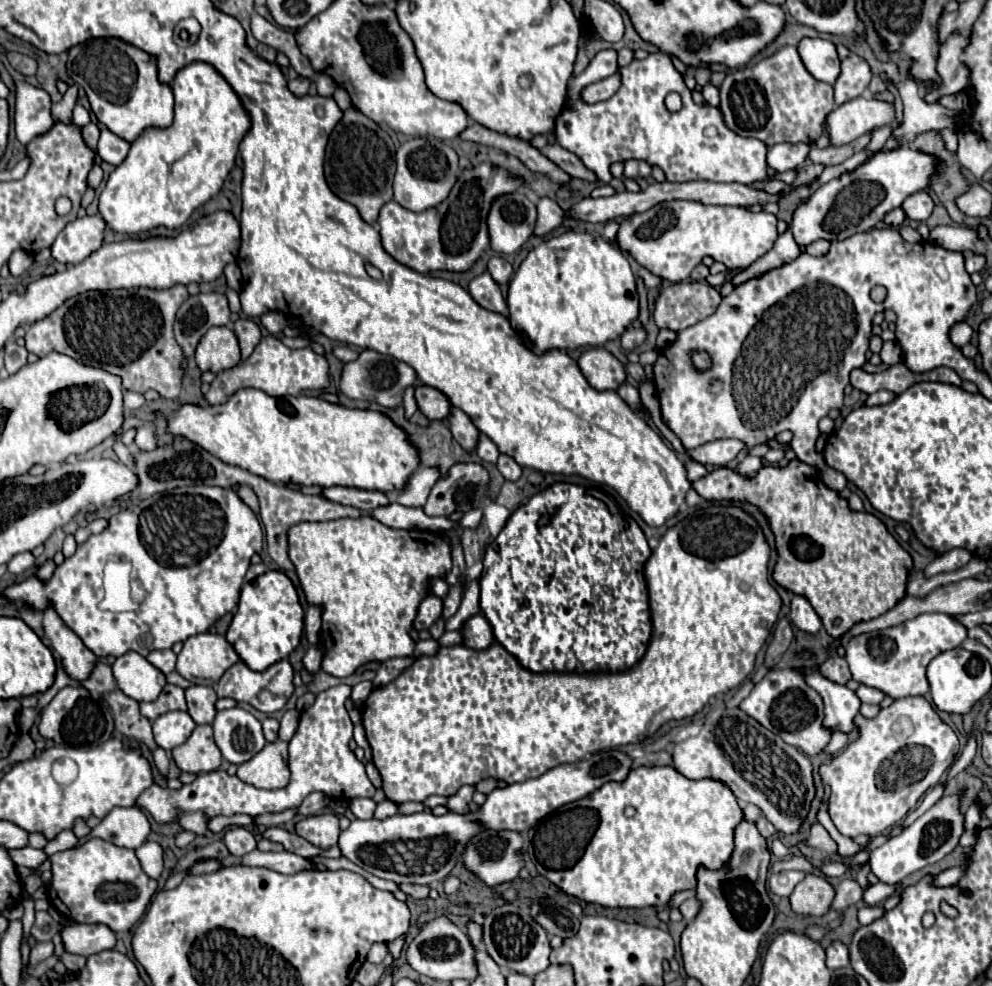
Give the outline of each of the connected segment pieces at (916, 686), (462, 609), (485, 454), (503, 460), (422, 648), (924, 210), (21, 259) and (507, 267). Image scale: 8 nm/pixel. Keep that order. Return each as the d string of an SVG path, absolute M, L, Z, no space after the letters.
M923 614L901 626L887 628L883 632L869 632L867 636L855 636L845 644L845 660L859 684L881 690L893 700L907 696L923 696L929 692L929 682L925 676L927 664L951 648L961 646L967 638L967 628L959 624L949 614Z
M475 578L467 584L465 598L463 598L457 614L445 622L445 628L447 630L459 630L469 618L477 616L479 612L481 612L481 608L479 608L479 580Z
M479 434L479 442L477 442L475 452L477 452L477 456L479 456L481 460L485 460L485 462L493 462L493 464L495 464L495 460L497 460L497 456L499 456L497 446L495 446L485 434Z
M501 454L497 460L497 468L499 472L507 478L507 480L517 480L521 476L521 466L507 454Z
M421 640L415 646L415 656L433 656L439 652L439 642L435 640Z
M915 192L911 194L903 206L901 206L907 214L909 220L915 220L915 222L925 222L931 212L933 212L933 200L929 196L929 192Z
M15 250L9 258L9 270L11 270L11 276L21 276L29 266L33 264L33 256L27 254L25 250Z
M493 256L493 258L489 260L487 270L489 270L489 274L495 278L495 282L499 282L499 284L507 284L507 282L509 282L509 276L513 274L513 266L511 266L507 260L499 258L499 256Z

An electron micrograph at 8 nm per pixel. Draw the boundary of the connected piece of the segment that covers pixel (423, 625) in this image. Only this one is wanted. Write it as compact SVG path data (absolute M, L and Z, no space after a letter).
M429 594L419 606L419 614L413 624L415 630L427 630L429 626L433 626L441 618L441 612L443 612L443 600L435 594Z

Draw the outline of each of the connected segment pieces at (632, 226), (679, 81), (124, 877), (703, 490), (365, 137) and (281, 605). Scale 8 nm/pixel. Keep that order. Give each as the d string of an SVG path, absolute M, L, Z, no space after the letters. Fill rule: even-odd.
M677 200L623 218L615 244L651 274L661 276L663 280L683 282L691 276L691 270L703 256L723 262L729 270L743 270L769 252L777 236L777 218L773 214L749 212L739 206L705 206Z
M601 50L589 62L589 66L571 80L571 108L559 116L555 126L557 142L569 152L577 154L583 164L597 174L597 178L605 184L611 182L611 164L627 162L627 160L645 160L651 166L659 166L669 182L689 182L689 180L711 180L711 182L739 182L739 184L755 184L767 178L767 144L755 138L743 138L727 128L723 120L723 112L717 106L695 104L691 98L691 90L685 86L683 76L675 70L667 52L653 52L645 60L633 60L627 66L619 66L615 50ZM613 74L621 76L621 88L603 102L585 104L581 100L581 90L593 82L605 80ZM669 92L677 92L683 100L683 108L679 112L669 112L665 106L665 96Z
M87 838L83 844L51 856L53 878L49 902L63 906L63 912L77 924L105 924L113 932L127 932L145 914L157 882L151 880L135 856L135 850L119 848L101 838Z
M793 460L785 468L765 466L757 472L755 478L743 478L729 468L719 468L695 480L691 486L707 500L747 500L761 508L761 512L771 522L777 542L779 558L773 570L775 582L799 596L805 596L833 638L843 636L843 632L851 630L857 622L873 620L885 614L907 596L907 580L913 568L911 556L887 532L879 518L867 512L851 512L847 500L839 498L835 490L823 484L817 468L811 468L801 460Z
M355 106L347 108L329 136L325 154L325 178L335 196L353 204L367 224L375 224L383 204L393 200L395 146L389 134Z
M269 570L241 588L239 610L227 630L227 640L251 670L263 670L287 658L303 632L303 608L291 580L283 572Z

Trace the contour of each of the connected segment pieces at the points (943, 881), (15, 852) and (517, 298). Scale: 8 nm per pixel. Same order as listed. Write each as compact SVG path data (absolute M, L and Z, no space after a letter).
M955 866L955 868L947 868L941 874L935 876L935 884L939 886L951 886L959 880L959 876L963 876L963 866Z
M31 846L13 848L13 850L9 850L9 856L17 866L29 866L29 868L39 868L41 862L47 858L47 854L43 850L37 850Z
M573 230L539 244L527 254L527 258L513 274L513 280L509 282L507 304L511 328L535 354L545 354L555 348L575 350L583 346L603 346L605 342L619 338L639 316L639 294L635 274L629 266L627 256L603 238L593 238L587 232Z

